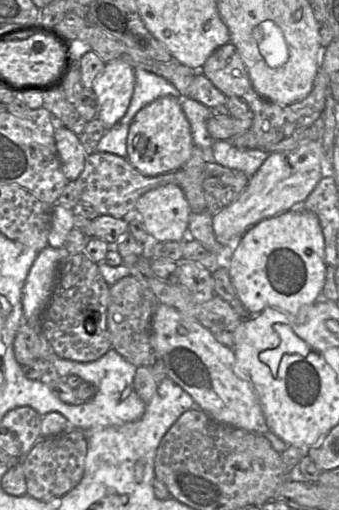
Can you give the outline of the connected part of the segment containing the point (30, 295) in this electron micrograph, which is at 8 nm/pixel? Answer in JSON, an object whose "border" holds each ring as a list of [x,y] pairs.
{"border":[[[49,245],[39,252],[23,288],[23,314],[28,324],[39,326],[56,283],[59,264],[67,254],[64,247],[57,249]]]}

